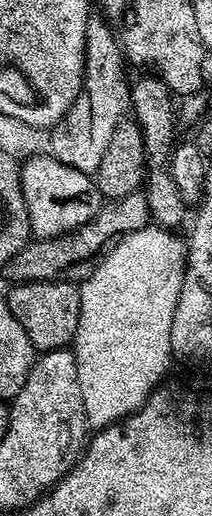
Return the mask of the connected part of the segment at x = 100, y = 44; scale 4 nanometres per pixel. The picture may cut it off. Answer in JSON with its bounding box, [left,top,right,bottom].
[50,18,132,173]

